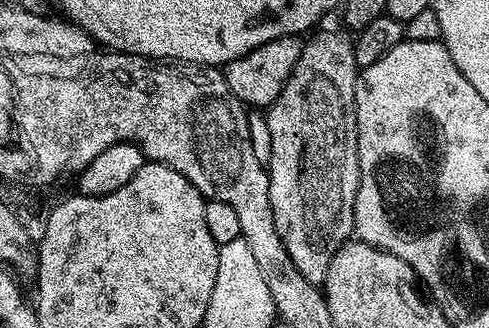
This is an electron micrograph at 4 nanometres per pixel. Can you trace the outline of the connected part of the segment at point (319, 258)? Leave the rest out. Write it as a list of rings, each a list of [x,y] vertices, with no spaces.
[[[342,28],[322,29],[312,32],[304,40],[297,67],[293,67],[281,95],[277,95],[277,99],[265,113],[271,140],[271,152],[266,158],[265,168],[269,179],[273,223],[277,223],[277,235],[281,235],[281,243],[285,245],[289,259],[293,259],[293,267],[297,267],[297,271],[301,271],[305,279],[314,283],[325,280],[329,263],[333,263],[333,255],[337,255],[346,241],[352,240],[359,186],[359,132],[355,114],[355,88],[361,67],[355,58],[352,38]]]

